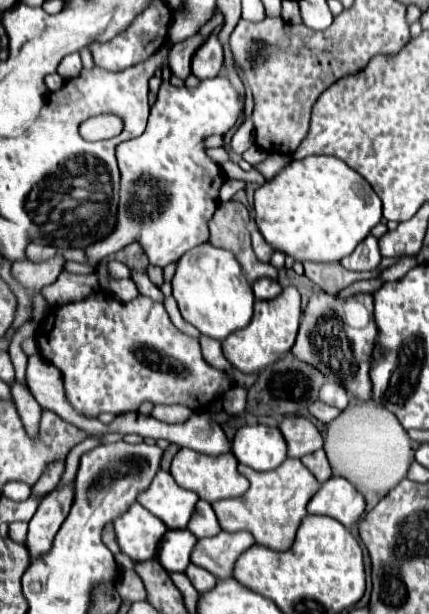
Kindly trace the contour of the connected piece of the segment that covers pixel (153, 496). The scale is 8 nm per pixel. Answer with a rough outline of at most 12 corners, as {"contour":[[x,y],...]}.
{"contour":[[158,470],[138,502],[170,530],[188,526],[198,494]]}

